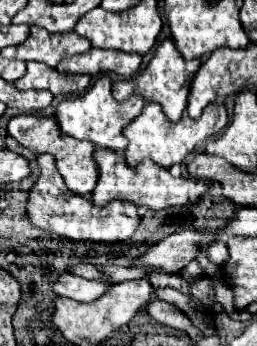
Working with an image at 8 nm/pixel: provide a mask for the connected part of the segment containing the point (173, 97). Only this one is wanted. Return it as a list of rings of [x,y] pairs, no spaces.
[[[164,39],[152,61],[148,63],[148,67],[140,73],[140,77],[132,77],[132,79],[120,79],[112,85],[112,95],[116,101],[126,101],[128,97],[132,95],[140,95],[144,97],[146,103],[158,103],[164,111],[164,115],[176,123],[180,121],[182,113],[184,113],[184,107],[186,107],[186,97],[188,97],[188,87],[190,87],[190,81],[192,81],[192,75],[198,71],[200,67],[200,59],[192,59],[192,61],[186,61],[186,59],[180,59],[180,53],[176,51],[176,47],[172,47],[172,39]]]

